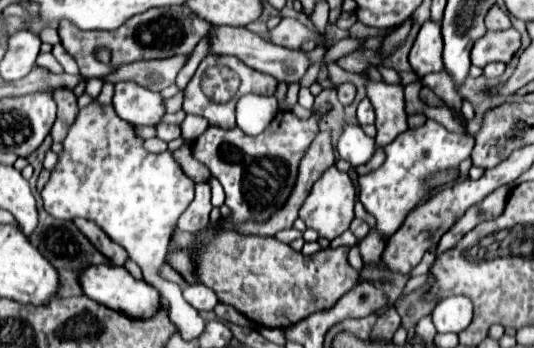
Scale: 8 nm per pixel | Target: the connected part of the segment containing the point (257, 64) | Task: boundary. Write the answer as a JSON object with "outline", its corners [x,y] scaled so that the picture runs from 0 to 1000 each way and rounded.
{"outline":[[[397,75],[393,86],[397,98],[397,126],[393,126],[393,149],[401,155],[431,155],[431,161],[442,161],[449,167],[457,184],[479,195],[483,207],[494,207],[494,213],[506,213],[513,218],[517,230],[528,230],[521,239],[519,259],[513,276],[521,293],[528,293],[534,284],[539,241],[547,236],[558,236],[573,201],[581,195],[581,167],[562,149],[562,144],[539,144],[539,138],[524,138],[524,132],[513,132],[506,121],[498,121],[494,109],[487,109],[483,98],[461,86],[461,80],[434,80],[434,75]]]}

